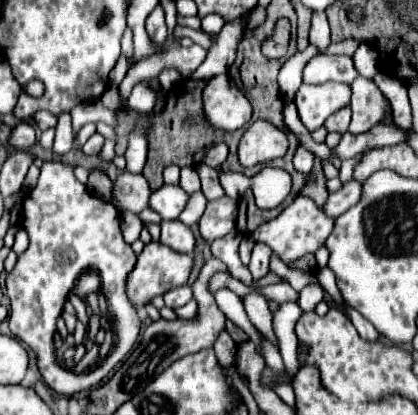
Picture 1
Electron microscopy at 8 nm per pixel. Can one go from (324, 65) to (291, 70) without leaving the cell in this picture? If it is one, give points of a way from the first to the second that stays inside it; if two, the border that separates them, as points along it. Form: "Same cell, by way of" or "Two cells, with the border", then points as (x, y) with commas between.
Two cells, with the border (303, 83), (302, 72), (304, 72), (306, 64), (308, 64), (308, 62), (310, 62), (310, 60), (314, 56), (317, 56), (319, 53)

